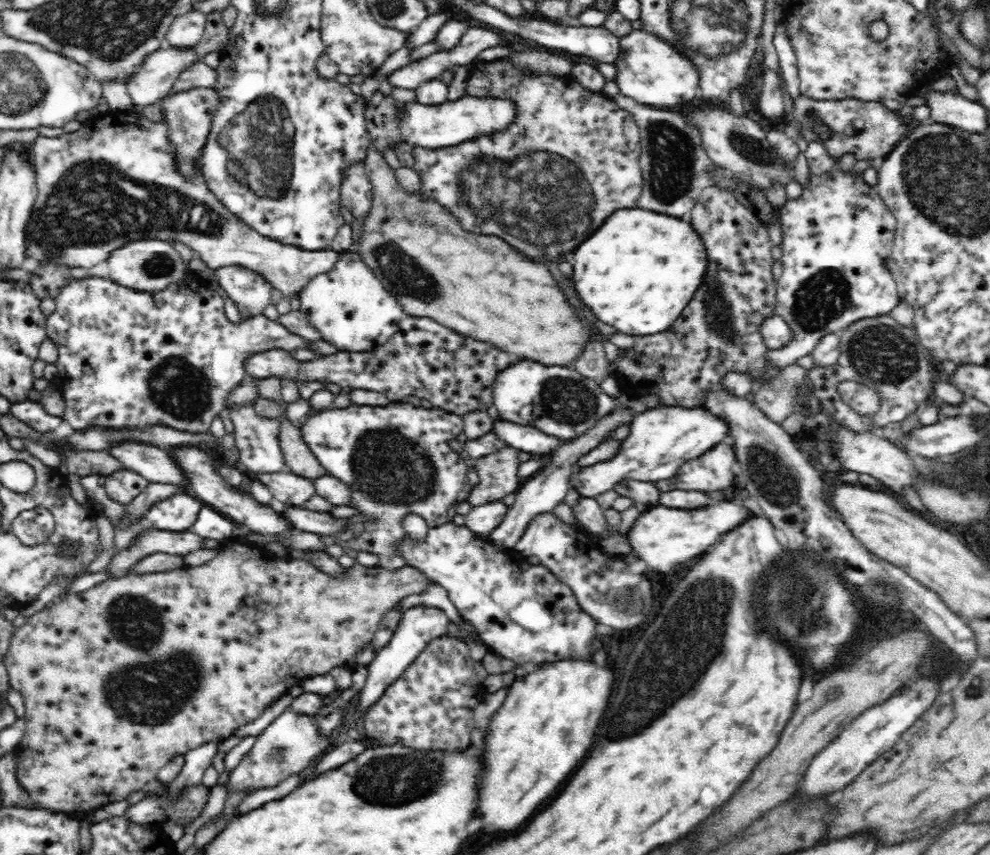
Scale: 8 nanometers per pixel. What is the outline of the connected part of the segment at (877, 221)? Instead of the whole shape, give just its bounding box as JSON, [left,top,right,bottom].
[764,142,900,369]

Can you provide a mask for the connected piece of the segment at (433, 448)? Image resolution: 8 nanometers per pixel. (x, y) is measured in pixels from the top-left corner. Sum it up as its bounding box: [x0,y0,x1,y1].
[298,401,466,570]

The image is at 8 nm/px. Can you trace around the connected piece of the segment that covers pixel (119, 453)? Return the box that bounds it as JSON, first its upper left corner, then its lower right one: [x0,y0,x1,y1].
[111,441,187,491]

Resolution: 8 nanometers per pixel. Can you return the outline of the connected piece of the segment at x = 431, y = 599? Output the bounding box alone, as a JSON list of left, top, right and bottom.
[398,582,464,629]

